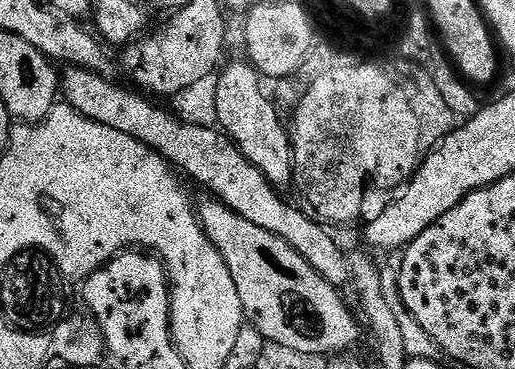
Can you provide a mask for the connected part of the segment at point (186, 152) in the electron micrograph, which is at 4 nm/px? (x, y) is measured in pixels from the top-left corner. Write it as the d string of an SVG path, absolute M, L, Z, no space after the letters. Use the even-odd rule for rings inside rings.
M69 65L60 72L59 91L64 102L68 103L71 109L83 113L83 117L87 117L99 125L107 125L110 129L119 129L119 133L127 133L131 137L135 137L143 145L147 145L152 151L159 153L166 163L176 168L182 176L190 175L199 186L206 187L213 194L210 196L214 200L227 205L235 213L239 213L239 217L244 217L246 221L251 221L251 225L259 225L259 229L267 229L267 233L275 233L275 237L287 241L287 245L291 245L291 249L295 249L295 253L303 256L311 265L311 269L315 269L315 273L322 275L331 286L341 289L344 288L345 282L347 284L350 282L350 260L345 260L340 245L325 232L328 230L316 219L304 215L300 207L294 205L290 200L289 204L287 200L281 199L282 192L269 183L267 177L263 177L263 173L259 173L259 169L255 169L255 165L251 165L251 161L247 161L247 157L243 157L243 153L224 131L216 126L200 127L197 124L188 123L174 114L168 106L165 108L160 107L157 103L152 103L152 101L157 101L150 98L148 94L137 89L128 91L127 88L112 83L113 81L112 78L94 71Z

